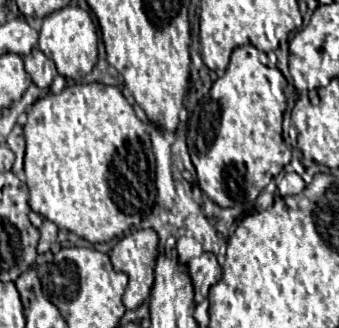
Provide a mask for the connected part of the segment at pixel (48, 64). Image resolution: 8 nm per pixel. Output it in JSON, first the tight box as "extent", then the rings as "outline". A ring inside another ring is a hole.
{"extent":[24,48,58,88],"outline":[[[34,48],[28,56],[24,56],[24,66],[26,66],[26,72],[30,74],[32,82],[38,88],[48,88],[52,84],[52,80],[58,76],[52,60],[48,56],[44,56],[38,48]]]}

